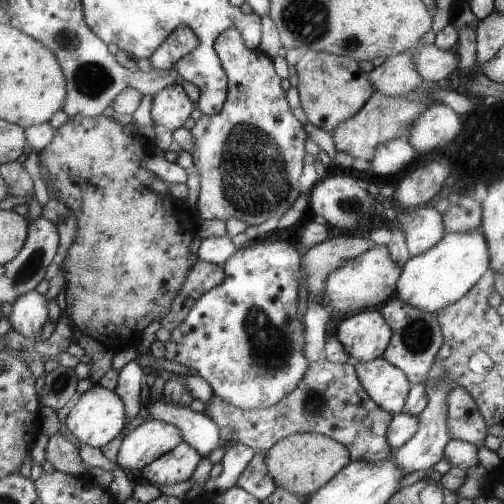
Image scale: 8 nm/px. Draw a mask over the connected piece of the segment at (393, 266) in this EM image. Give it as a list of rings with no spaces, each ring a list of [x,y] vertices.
[[[375,246],[369,252],[363,252],[353,258],[346,266],[337,268],[325,280],[325,296],[321,304],[332,313],[351,314],[366,309],[381,308],[396,296],[398,283],[404,268],[401,268],[389,254],[388,246]]]

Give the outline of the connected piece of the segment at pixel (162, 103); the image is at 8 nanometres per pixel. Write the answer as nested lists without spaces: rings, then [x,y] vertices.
[[[175,84],[163,88],[154,96],[152,118],[155,125],[174,131],[189,120],[193,110],[196,110],[196,104],[191,102],[185,88]]]

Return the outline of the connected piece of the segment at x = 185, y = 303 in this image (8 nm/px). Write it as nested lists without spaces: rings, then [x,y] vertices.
[[[198,261],[193,270],[189,272],[189,278],[173,302],[171,312],[162,319],[162,326],[173,331],[191,312],[191,308],[201,300],[203,294],[210,292],[213,288],[220,286],[226,278],[223,265],[215,265],[206,261]]]

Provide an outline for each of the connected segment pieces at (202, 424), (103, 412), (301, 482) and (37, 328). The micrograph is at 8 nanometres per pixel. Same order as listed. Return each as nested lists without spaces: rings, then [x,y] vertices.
[[[163,397],[149,404],[145,415],[177,426],[183,434],[183,440],[199,451],[202,458],[225,444],[217,422],[209,415],[205,416],[205,412],[195,412],[190,405],[175,406]]]
[[[93,385],[85,393],[81,394],[77,404],[68,413],[65,426],[67,433],[80,444],[103,448],[111,440],[123,432],[125,428],[126,407],[121,396],[115,391],[107,390],[103,386]]]
[[[320,433],[293,434],[277,442],[273,449],[267,451],[267,467],[273,474],[276,486],[283,486],[285,490],[301,496],[317,493],[352,461],[347,446]]]
[[[37,290],[23,294],[7,311],[11,329],[24,337],[41,335],[45,324],[49,322],[49,302]]]

